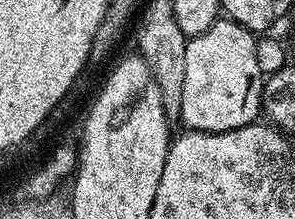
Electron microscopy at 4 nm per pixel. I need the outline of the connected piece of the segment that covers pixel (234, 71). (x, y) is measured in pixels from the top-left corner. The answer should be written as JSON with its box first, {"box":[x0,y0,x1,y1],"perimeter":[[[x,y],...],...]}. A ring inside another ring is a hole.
{"box":[179,19,265,133],"perimeter":[[[220,19],[213,23],[213,27],[209,27],[209,31],[201,31],[201,35],[188,40],[185,58],[185,83],[182,88],[179,121],[187,124],[184,126],[188,130],[196,133],[220,133],[256,124],[261,113],[265,80],[265,74],[257,64],[256,34],[233,20]]]}

